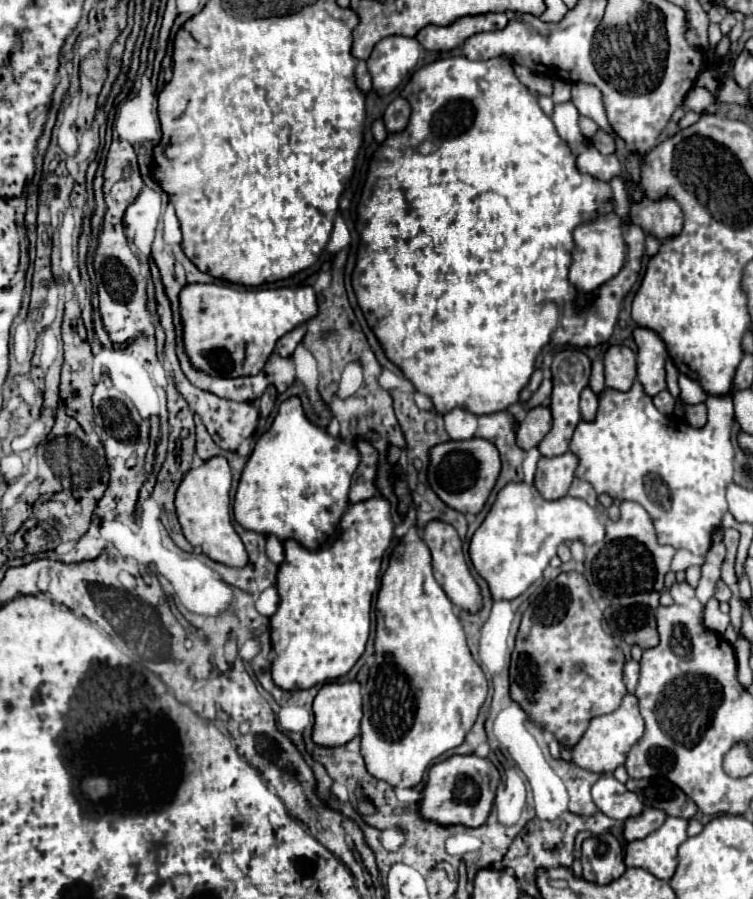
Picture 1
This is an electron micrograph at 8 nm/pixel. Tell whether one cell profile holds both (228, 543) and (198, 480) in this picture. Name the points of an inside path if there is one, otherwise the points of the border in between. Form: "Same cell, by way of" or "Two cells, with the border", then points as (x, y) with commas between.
Same cell, by way of (226, 543), (218, 525)

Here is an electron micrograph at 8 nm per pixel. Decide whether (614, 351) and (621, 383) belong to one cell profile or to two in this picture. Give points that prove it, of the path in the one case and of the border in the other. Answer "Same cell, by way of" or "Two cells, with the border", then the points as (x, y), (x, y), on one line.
Same cell, by way of (621, 372)

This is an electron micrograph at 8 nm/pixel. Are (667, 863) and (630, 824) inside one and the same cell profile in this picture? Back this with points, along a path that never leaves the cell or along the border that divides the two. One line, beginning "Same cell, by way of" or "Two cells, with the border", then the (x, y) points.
Two cells, with the border (626, 843), (645, 839), (647, 835), (661, 827), (668, 816)

